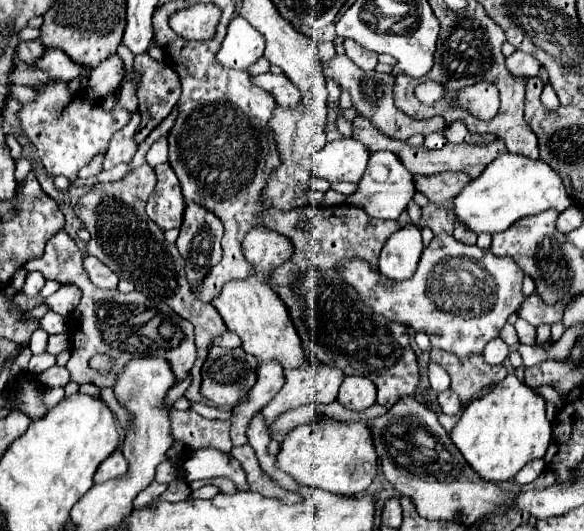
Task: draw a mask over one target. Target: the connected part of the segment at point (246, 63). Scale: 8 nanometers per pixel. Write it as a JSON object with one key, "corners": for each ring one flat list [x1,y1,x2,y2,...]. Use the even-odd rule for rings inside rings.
{"corners":[[237,16,227,30,223,46,219,50,219,62,227,68,249,70,265,50,265,38,251,28,247,20]]}

